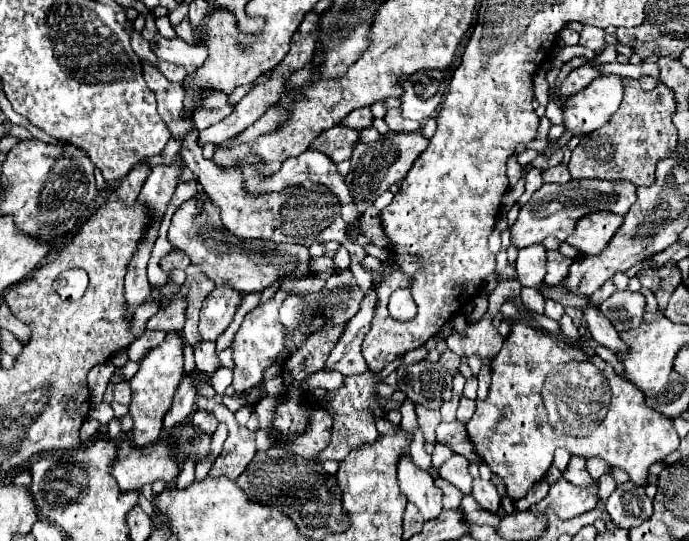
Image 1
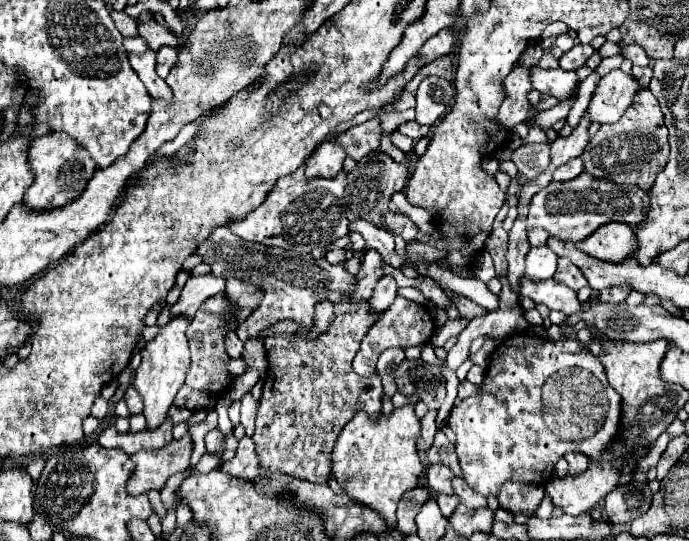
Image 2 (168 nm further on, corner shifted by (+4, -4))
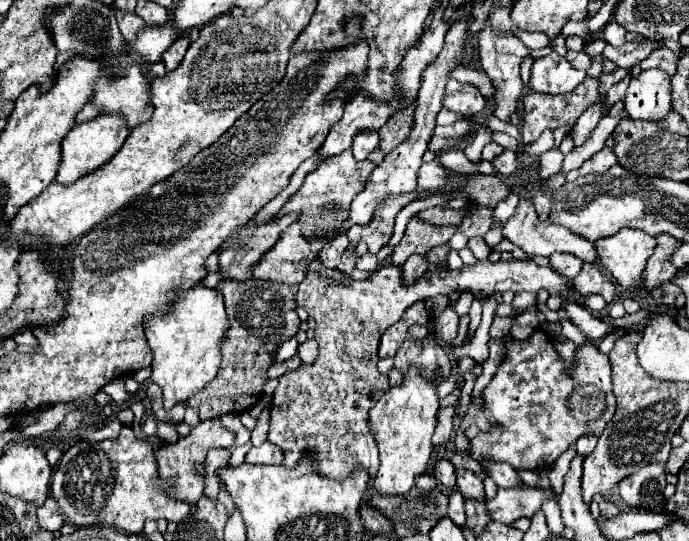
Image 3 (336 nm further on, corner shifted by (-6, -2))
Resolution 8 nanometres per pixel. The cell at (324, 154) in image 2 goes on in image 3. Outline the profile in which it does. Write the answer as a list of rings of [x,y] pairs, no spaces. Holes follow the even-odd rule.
[[[361,131],[353,139],[353,155],[355,155],[355,159],[365,159],[377,147],[379,147],[377,131]]]

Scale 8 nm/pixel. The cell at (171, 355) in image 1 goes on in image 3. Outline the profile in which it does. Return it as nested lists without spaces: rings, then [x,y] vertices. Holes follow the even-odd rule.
[[[195,285],[183,293],[175,291],[171,309],[165,315],[147,315],[143,327],[153,351],[151,381],[163,389],[165,409],[175,407],[175,403],[185,403],[187,397],[215,379],[221,365],[221,343],[229,331],[223,295],[219,291],[205,285]]]

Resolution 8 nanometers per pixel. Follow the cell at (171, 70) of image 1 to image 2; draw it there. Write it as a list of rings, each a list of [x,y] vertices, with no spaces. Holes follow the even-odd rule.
[[[161,47],[161,51],[157,51],[157,75],[165,79],[175,65],[177,65],[177,51],[171,47]]]

